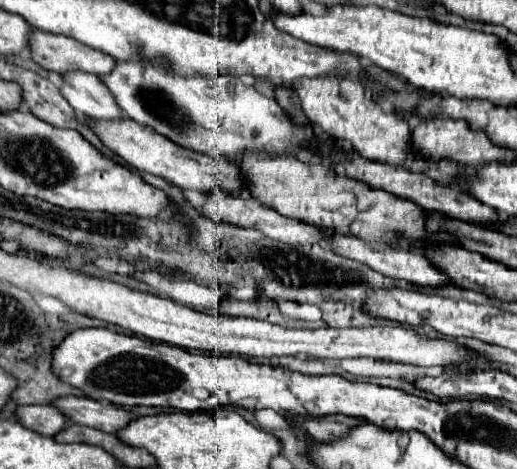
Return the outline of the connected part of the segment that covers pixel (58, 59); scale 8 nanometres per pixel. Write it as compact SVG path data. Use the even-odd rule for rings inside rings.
M33 31L29 37L29 57L47 71L65 73L69 69L93 73L103 77L115 65L115 59L91 49L65 35L53 35L45 31Z

